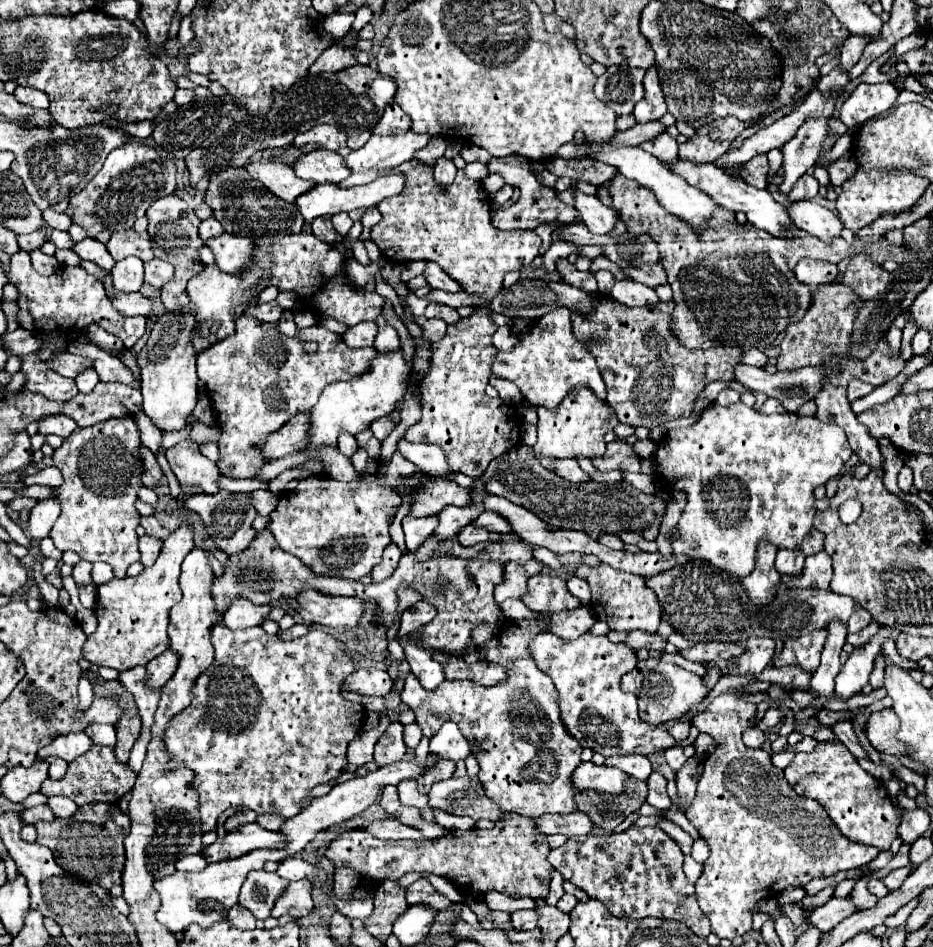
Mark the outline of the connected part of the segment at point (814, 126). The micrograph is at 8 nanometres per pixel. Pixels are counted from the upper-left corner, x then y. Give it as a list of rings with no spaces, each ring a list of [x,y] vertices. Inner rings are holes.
[[[812,119],[804,123],[796,137],[788,141],[782,151],[784,151],[784,183],[780,185],[780,193],[788,193],[792,185],[816,163],[820,145],[826,137],[828,125],[826,119]]]

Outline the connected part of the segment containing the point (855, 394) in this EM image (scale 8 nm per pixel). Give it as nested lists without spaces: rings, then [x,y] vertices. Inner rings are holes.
[[[852,379],[848,385],[848,401],[856,401],[856,399],[868,395],[870,391],[874,391],[874,385],[868,385],[860,379]]]

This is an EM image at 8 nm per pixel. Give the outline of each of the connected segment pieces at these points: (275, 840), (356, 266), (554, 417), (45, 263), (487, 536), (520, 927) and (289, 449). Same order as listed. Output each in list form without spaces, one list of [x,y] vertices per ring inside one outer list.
[[[244,823],[226,833],[226,837],[218,837],[212,845],[204,847],[202,855],[208,863],[236,859],[260,847],[282,847],[284,835],[278,831],[266,831],[258,823]]]
[[[348,259],[348,261],[346,261],[346,273],[348,273],[348,279],[350,279],[356,287],[364,287],[366,281],[372,279],[382,267],[384,267],[384,261],[380,261],[380,263],[372,263],[370,267],[364,267],[364,265],[360,265],[360,263],[354,261],[354,259]]]
[[[572,389],[564,401],[554,409],[538,407],[538,443],[532,447],[536,455],[544,457],[596,457],[604,455],[604,435],[620,421],[606,401],[600,401],[590,389]]]
[[[40,249],[32,251],[30,257],[32,257],[32,265],[34,265],[34,269],[36,269],[40,275],[52,275],[52,273],[58,269],[58,261],[56,261],[56,257],[44,255]]]
[[[466,525],[462,529],[462,533],[458,535],[458,541],[464,545],[464,547],[470,547],[470,545],[476,545],[476,543],[484,543],[484,541],[500,541],[500,533],[490,533],[488,529],[480,529],[476,525]]]
[[[528,909],[528,911],[516,911],[510,915],[510,921],[512,921],[512,927],[516,931],[530,931],[530,929],[536,929],[536,923],[538,923],[538,915],[534,909]]]
[[[298,413],[294,415],[282,429],[278,429],[276,433],[272,433],[262,449],[264,457],[268,461],[280,459],[284,455],[296,453],[296,449],[300,449],[300,445],[304,445],[304,441],[308,441],[308,413]]]

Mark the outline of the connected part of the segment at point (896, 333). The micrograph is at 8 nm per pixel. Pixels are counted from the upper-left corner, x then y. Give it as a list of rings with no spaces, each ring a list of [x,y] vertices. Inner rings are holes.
[[[892,325],[892,327],[890,327],[890,331],[888,331],[888,335],[886,335],[886,341],[888,341],[888,345],[890,345],[890,357],[892,357],[892,359],[896,359],[896,357],[900,355],[902,331],[900,331],[900,329],[896,329],[896,327]]]

